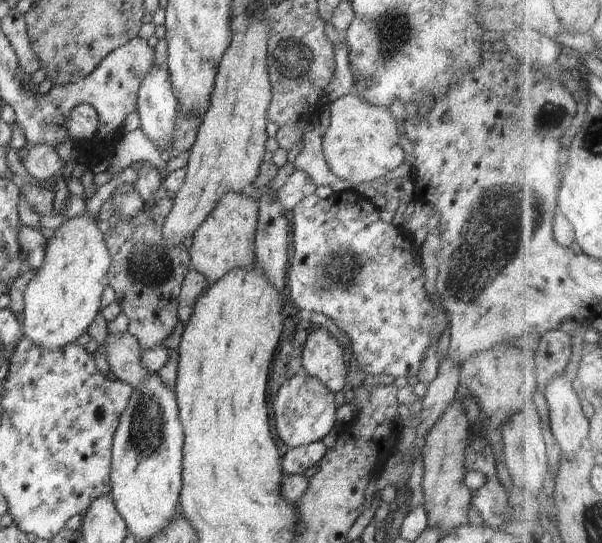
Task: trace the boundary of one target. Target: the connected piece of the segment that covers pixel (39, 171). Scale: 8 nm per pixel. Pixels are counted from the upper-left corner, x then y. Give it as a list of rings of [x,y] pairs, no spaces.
[[[39,145],[33,147],[31,151],[27,151],[22,165],[25,171],[39,182],[55,181],[56,175],[61,174],[65,167],[65,163],[57,155],[56,149],[47,145]]]

